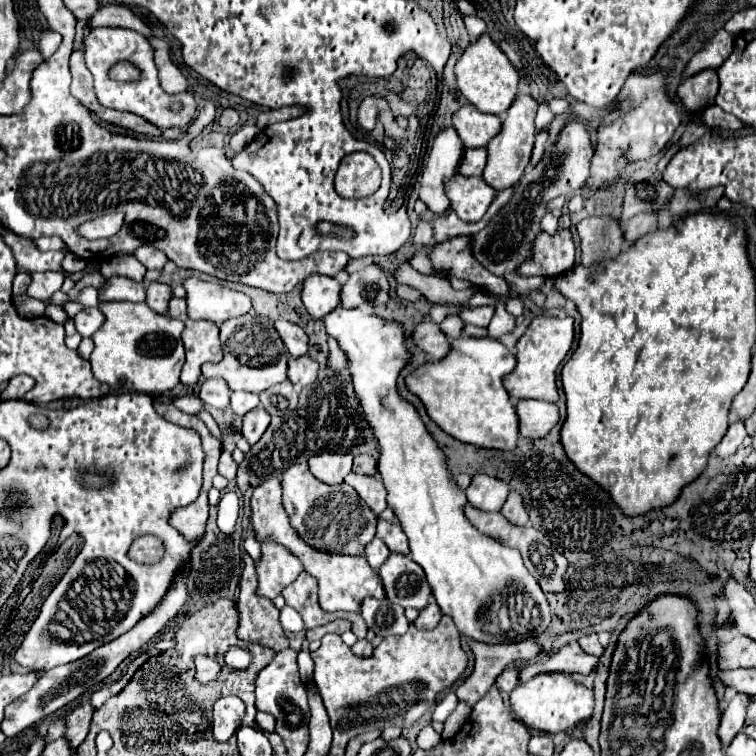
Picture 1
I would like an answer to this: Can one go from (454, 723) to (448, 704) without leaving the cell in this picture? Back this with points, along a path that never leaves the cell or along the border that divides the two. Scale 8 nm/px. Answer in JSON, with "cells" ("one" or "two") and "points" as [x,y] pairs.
{"cells":"two","points":[[444,724],[446,722],[446,719],[448,719],[448,717],[450,717],[450,715],[456,710],[456,707],[459,705],[459,702]]}

